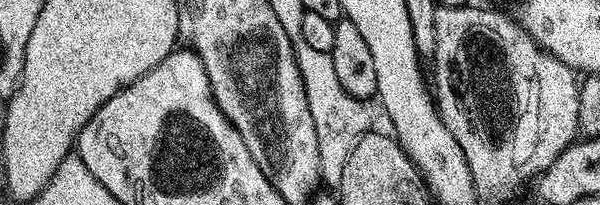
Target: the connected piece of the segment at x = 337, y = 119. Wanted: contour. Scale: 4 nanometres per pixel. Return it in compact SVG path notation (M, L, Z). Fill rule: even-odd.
M311 43L294 44L295 63L299 66L299 76L303 78L303 88L305 97L309 105L309 113L313 117L313 129L317 133L317 153L319 154L319 173L324 184L328 183L328 188L337 189L341 185L341 173L345 166L345 161L349 158L349 153L358 143L358 139L369 131L367 125L367 111L364 100L354 99L345 89L341 89L341 81L337 81L337 73L333 69L333 61L326 50L318 51Z

